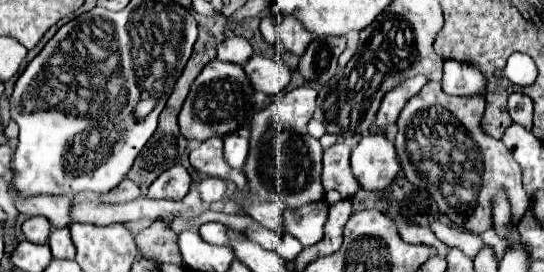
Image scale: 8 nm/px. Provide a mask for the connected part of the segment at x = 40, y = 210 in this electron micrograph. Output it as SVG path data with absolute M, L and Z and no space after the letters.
M40 196L28 200L18 198L16 208L24 216L44 216L58 228L66 228L72 224L72 200L68 196Z

